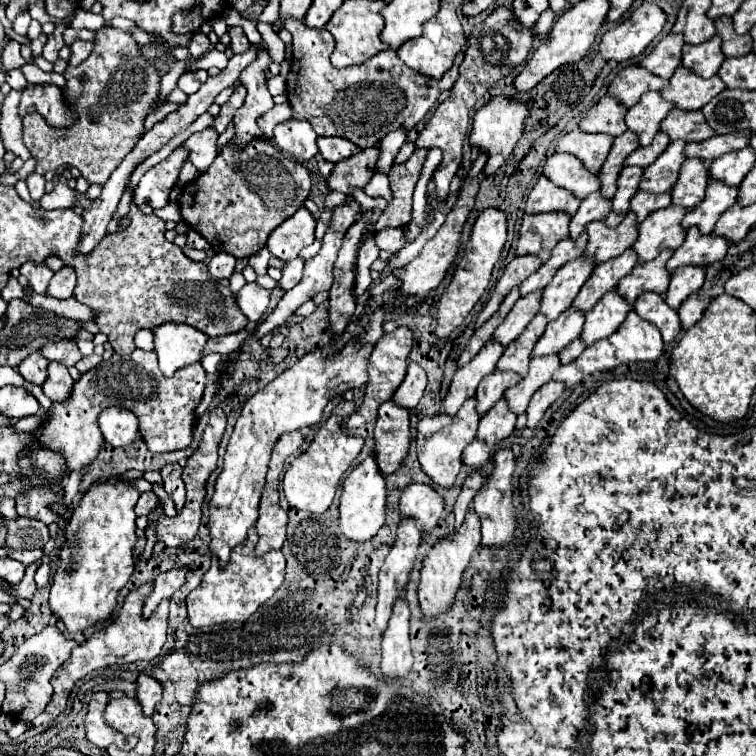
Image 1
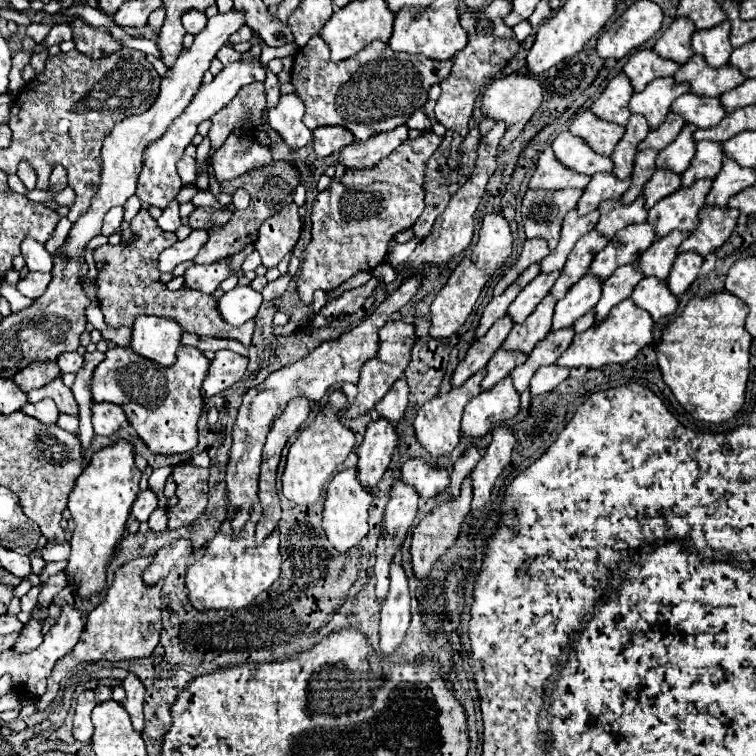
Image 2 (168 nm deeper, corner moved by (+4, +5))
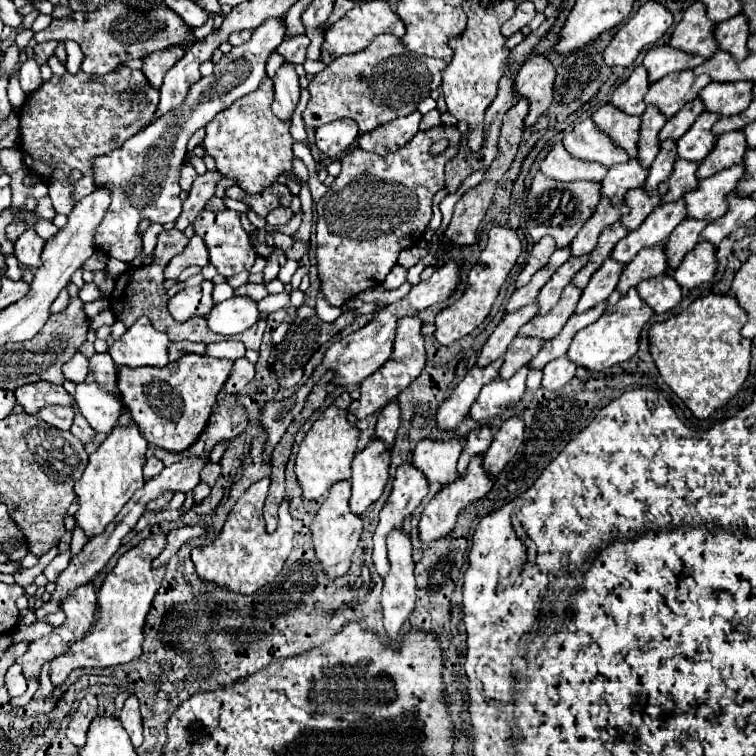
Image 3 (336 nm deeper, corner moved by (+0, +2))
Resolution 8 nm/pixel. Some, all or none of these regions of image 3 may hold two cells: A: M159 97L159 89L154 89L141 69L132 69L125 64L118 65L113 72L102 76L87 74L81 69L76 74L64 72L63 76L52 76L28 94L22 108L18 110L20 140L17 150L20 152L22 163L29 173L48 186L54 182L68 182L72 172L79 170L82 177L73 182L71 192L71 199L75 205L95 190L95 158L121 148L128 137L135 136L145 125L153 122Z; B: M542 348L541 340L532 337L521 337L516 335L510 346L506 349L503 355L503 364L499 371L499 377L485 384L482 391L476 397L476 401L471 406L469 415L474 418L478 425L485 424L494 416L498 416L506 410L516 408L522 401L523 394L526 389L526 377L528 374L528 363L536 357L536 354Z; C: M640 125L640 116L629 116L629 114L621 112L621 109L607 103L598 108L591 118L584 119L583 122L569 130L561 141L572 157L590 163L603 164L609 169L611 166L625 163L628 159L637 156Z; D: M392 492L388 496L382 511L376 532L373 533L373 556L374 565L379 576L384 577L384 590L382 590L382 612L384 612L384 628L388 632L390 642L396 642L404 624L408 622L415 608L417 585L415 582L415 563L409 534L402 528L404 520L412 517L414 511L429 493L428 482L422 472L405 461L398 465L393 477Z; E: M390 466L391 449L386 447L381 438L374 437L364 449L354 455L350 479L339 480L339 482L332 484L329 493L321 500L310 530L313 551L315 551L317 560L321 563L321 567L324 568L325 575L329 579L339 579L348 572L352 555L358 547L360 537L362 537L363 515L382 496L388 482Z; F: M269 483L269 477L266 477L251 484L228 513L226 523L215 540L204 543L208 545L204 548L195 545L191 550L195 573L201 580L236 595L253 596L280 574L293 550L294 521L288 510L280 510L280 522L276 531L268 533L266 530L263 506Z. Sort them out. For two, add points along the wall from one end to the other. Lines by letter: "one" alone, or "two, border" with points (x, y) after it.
A: one
B: two, border (526, 366), (520, 367), (510, 377), (499, 377)
C: two, border (591, 118), (591, 121), (615, 144), (621, 147), (629, 158)
D: two, border (401, 527), (398, 526), (386, 538), (388, 572), (385, 577)
E: two, border (349, 479), (350, 494), (348, 496), (348, 507), (354, 513), (362, 515)
F: one

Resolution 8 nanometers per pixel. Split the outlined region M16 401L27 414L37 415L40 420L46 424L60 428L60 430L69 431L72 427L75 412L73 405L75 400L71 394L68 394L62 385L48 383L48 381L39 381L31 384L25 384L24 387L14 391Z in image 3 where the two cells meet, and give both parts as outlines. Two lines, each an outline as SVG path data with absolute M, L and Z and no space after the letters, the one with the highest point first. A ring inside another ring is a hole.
M39 381L25 384L14 391L16 401L27 414L37 415L40 408L48 405L73 406L75 400L62 385Z
M48 405L40 408L37 416L50 426L69 431L73 424L75 412L72 406Z

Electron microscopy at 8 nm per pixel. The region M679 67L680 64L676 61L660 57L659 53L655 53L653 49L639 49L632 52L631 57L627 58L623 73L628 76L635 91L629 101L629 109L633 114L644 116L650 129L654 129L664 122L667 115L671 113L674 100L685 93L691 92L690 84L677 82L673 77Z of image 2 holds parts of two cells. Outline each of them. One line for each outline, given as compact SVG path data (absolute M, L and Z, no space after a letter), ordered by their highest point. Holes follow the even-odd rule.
M639 49L627 58L623 73L630 79L634 91L639 92L654 79L674 76L679 67L676 61L660 57L653 49Z
M673 76L660 77L648 83L644 90L634 92L629 109L633 114L644 116L650 129L654 129L671 113L672 102L688 92L691 86L687 82L677 82Z

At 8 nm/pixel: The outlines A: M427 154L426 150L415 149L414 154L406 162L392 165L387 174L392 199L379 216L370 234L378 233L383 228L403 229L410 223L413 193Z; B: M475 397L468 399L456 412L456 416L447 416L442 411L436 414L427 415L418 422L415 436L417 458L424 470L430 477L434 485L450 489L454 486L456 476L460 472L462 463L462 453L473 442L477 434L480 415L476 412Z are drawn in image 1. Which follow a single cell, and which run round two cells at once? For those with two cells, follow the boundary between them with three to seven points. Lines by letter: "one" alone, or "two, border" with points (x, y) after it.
A: one
B: one

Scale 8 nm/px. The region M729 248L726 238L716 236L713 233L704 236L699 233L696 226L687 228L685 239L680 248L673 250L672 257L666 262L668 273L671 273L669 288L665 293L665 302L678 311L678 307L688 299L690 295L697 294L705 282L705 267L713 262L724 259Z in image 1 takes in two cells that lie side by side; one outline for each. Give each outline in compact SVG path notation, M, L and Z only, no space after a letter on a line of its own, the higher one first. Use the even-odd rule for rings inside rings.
M693 226L687 228L682 246L673 250L672 257L666 262L666 268L668 273L674 273L683 265L708 267L709 264L724 259L728 248L726 238L713 233L704 236Z
M683 265L671 273L669 288L665 293L665 302L678 311L678 307L690 295L697 294L705 282L705 267Z

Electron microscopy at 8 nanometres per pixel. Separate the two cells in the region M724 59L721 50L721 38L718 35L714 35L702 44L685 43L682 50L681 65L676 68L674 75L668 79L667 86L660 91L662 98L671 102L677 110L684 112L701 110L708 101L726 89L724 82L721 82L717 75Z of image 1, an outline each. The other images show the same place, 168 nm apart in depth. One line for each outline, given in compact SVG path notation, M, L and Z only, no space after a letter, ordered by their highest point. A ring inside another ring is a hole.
M714 35L702 44L685 43L682 50L681 65L683 68L697 74L697 77L711 78L717 75L724 59L721 50L721 38Z
M678 66L674 75L660 94L664 100L671 102L673 107L684 112L701 110L705 104L725 90L724 82L718 75L711 78L697 77L697 74Z

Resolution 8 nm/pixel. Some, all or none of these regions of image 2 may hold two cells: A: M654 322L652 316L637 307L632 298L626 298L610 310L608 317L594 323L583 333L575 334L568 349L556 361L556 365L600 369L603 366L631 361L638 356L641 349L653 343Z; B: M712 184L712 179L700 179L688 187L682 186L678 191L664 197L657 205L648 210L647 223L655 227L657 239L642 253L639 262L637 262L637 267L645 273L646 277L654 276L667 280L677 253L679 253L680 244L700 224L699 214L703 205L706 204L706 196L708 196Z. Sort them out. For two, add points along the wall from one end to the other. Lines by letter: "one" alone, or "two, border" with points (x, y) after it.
A: one
B: two, border (689, 232), (675, 229), (663, 236), (657, 237)

